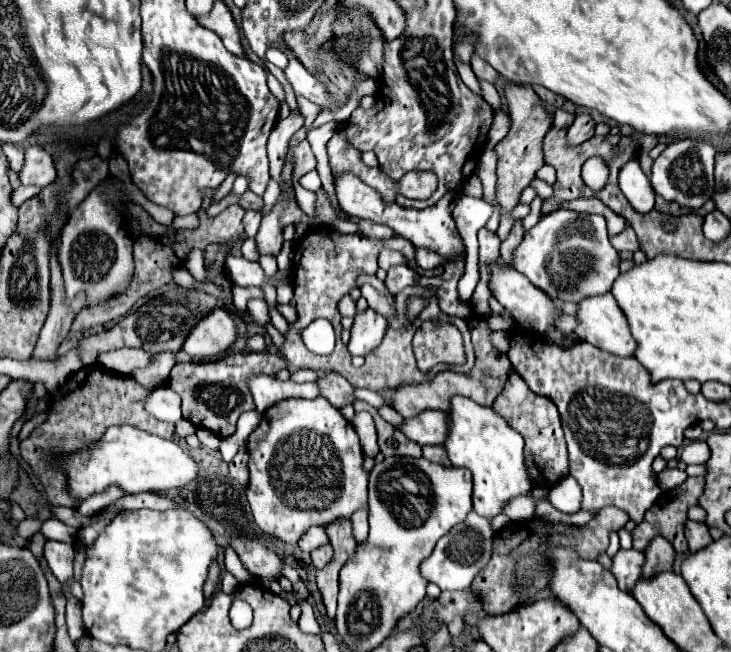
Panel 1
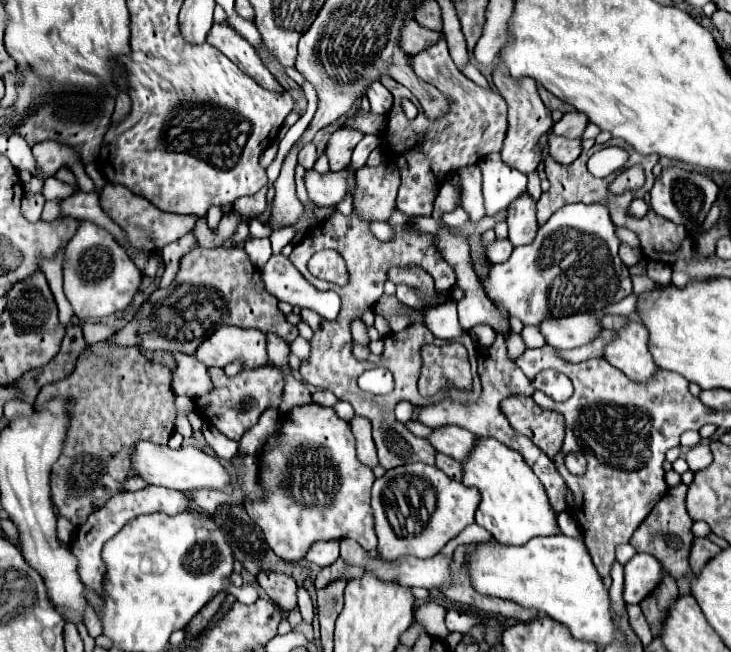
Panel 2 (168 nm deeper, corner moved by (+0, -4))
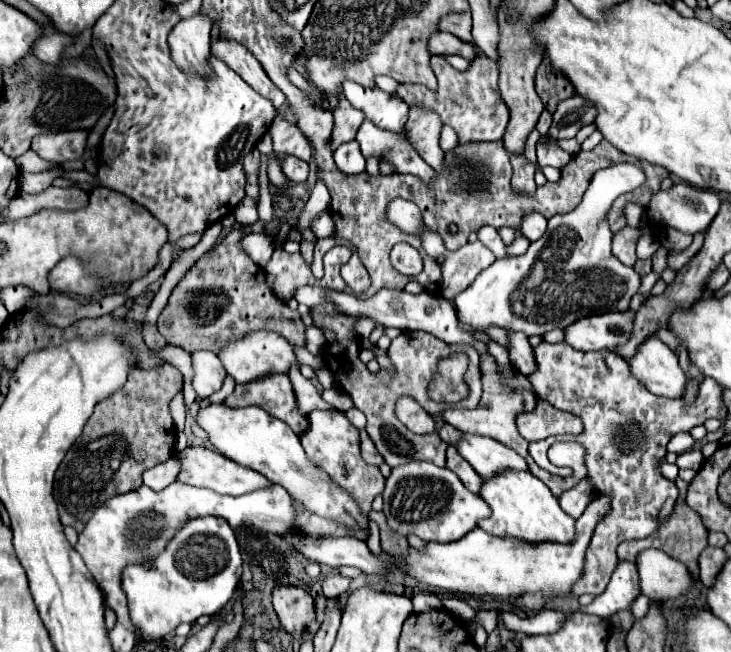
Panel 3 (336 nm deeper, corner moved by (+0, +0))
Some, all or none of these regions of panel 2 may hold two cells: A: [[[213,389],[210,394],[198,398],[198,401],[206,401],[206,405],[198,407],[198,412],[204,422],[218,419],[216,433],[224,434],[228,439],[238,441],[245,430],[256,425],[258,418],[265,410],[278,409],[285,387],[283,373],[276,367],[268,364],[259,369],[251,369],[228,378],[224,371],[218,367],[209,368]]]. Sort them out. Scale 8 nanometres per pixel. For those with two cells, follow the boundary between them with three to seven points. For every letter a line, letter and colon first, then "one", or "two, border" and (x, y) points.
A: one

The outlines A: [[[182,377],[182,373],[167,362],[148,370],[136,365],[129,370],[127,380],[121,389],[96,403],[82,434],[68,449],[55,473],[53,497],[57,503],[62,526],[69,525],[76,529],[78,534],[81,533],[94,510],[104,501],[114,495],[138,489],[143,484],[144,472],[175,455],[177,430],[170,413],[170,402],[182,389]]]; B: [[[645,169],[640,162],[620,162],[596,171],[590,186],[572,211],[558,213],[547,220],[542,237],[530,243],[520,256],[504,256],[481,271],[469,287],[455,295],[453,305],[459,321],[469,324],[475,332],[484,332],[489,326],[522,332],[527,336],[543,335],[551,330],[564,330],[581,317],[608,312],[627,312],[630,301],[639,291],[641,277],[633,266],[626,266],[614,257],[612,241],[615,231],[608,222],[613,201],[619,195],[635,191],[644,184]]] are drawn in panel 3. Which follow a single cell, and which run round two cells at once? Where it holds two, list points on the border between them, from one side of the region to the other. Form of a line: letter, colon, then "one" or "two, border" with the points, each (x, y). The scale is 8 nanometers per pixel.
A: one
B: one

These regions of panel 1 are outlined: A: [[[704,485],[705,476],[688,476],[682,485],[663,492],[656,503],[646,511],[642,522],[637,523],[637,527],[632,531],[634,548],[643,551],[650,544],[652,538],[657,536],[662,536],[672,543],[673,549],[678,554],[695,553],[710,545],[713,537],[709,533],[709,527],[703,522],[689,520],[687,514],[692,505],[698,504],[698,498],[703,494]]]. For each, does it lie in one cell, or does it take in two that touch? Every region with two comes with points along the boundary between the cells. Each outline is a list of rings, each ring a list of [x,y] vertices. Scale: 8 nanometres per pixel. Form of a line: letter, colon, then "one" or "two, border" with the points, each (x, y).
A: two, border (688, 520), (684, 523), (684, 535), (689, 551)

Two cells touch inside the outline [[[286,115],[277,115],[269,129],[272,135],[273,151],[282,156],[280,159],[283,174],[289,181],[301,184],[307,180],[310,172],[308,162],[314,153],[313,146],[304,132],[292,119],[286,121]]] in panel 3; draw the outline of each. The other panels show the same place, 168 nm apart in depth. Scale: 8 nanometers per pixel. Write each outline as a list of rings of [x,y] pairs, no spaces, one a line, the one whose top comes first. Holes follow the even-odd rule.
[[[277,115],[269,129],[272,135],[273,151],[280,156],[293,155],[301,161],[309,162],[314,153],[313,146],[304,132],[292,119],[286,121],[286,115]]]
[[[284,155],[280,159],[282,172],[289,181],[301,184],[307,180],[310,172],[308,162],[301,161],[301,159],[297,159],[293,155]]]

